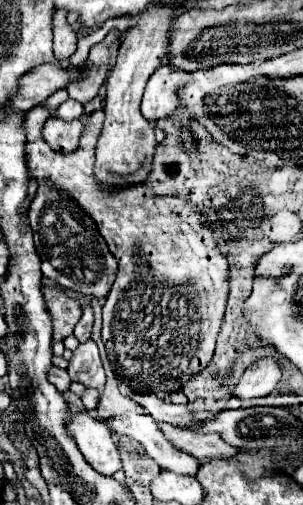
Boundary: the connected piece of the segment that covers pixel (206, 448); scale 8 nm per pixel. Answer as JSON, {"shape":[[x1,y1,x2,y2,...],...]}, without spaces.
{"shape":[[158,423,160,431,168,437,170,443,180,447,182,451,188,451,194,455,198,461,208,461,208,459,230,459,238,453,236,447,224,443,220,435,210,433,210,435,200,435,196,429,180,429,168,423]]}

